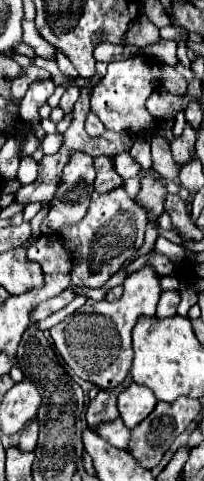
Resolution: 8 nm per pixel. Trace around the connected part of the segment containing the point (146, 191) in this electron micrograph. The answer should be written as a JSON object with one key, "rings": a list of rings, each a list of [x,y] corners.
{"rings":[[[151,176],[141,178],[141,188],[137,194],[137,204],[147,210],[149,218],[159,218],[163,212],[163,196],[167,194],[167,190],[163,188],[161,182],[153,180]]]}

